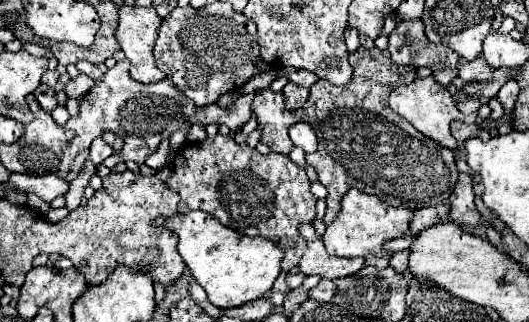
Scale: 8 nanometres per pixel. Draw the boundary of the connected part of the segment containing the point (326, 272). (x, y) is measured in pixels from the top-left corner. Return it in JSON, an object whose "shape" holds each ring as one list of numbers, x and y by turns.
{"shape":[[317,236,313,242,307,244,307,250,303,252,303,258,299,262,299,270,303,274,319,274,321,278,327,280,337,280,349,274,355,274,357,270,363,268,363,260,361,258,337,258,337,256,329,256,321,236]]}

